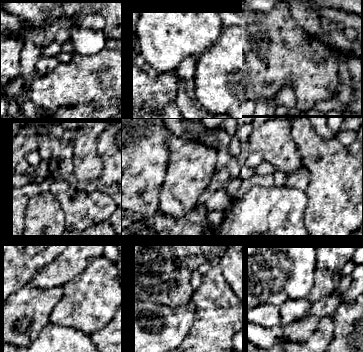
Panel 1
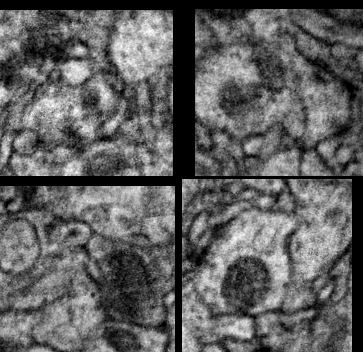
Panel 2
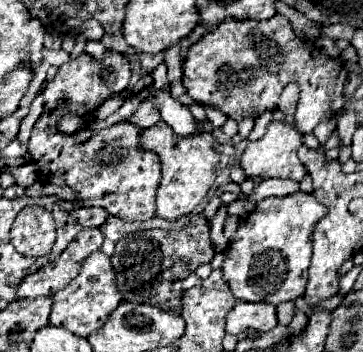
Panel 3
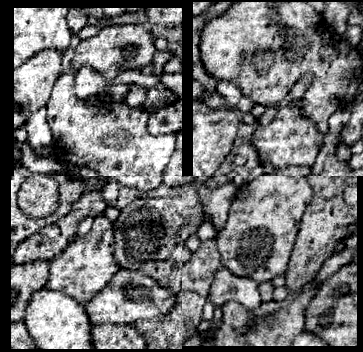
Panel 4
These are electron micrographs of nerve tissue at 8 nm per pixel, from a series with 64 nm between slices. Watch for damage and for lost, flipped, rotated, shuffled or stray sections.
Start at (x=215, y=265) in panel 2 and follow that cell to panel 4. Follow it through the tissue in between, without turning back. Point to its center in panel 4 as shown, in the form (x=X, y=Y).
(x=261, y=232)

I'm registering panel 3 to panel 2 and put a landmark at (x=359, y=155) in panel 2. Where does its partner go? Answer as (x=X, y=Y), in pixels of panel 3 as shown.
(x=356, y=137)

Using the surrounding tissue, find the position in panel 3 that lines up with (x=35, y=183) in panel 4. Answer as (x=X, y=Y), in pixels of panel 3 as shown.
(x=26, y=219)

